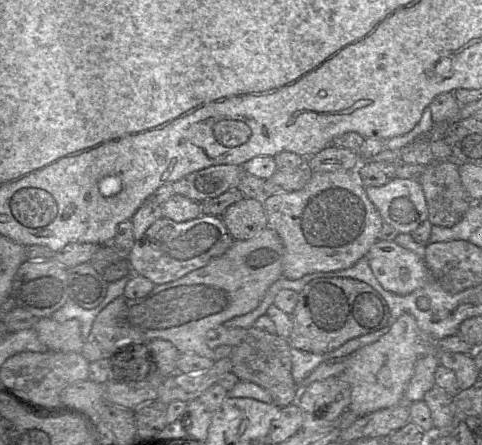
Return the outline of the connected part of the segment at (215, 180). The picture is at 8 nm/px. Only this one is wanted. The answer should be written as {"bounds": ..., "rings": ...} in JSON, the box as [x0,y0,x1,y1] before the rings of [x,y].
{"bounds":[173,165,245,203],"rings":[[[213,165],[174,182],[173,187],[176,195],[202,203],[216,198],[230,189],[238,189],[245,172],[243,165]]]}

